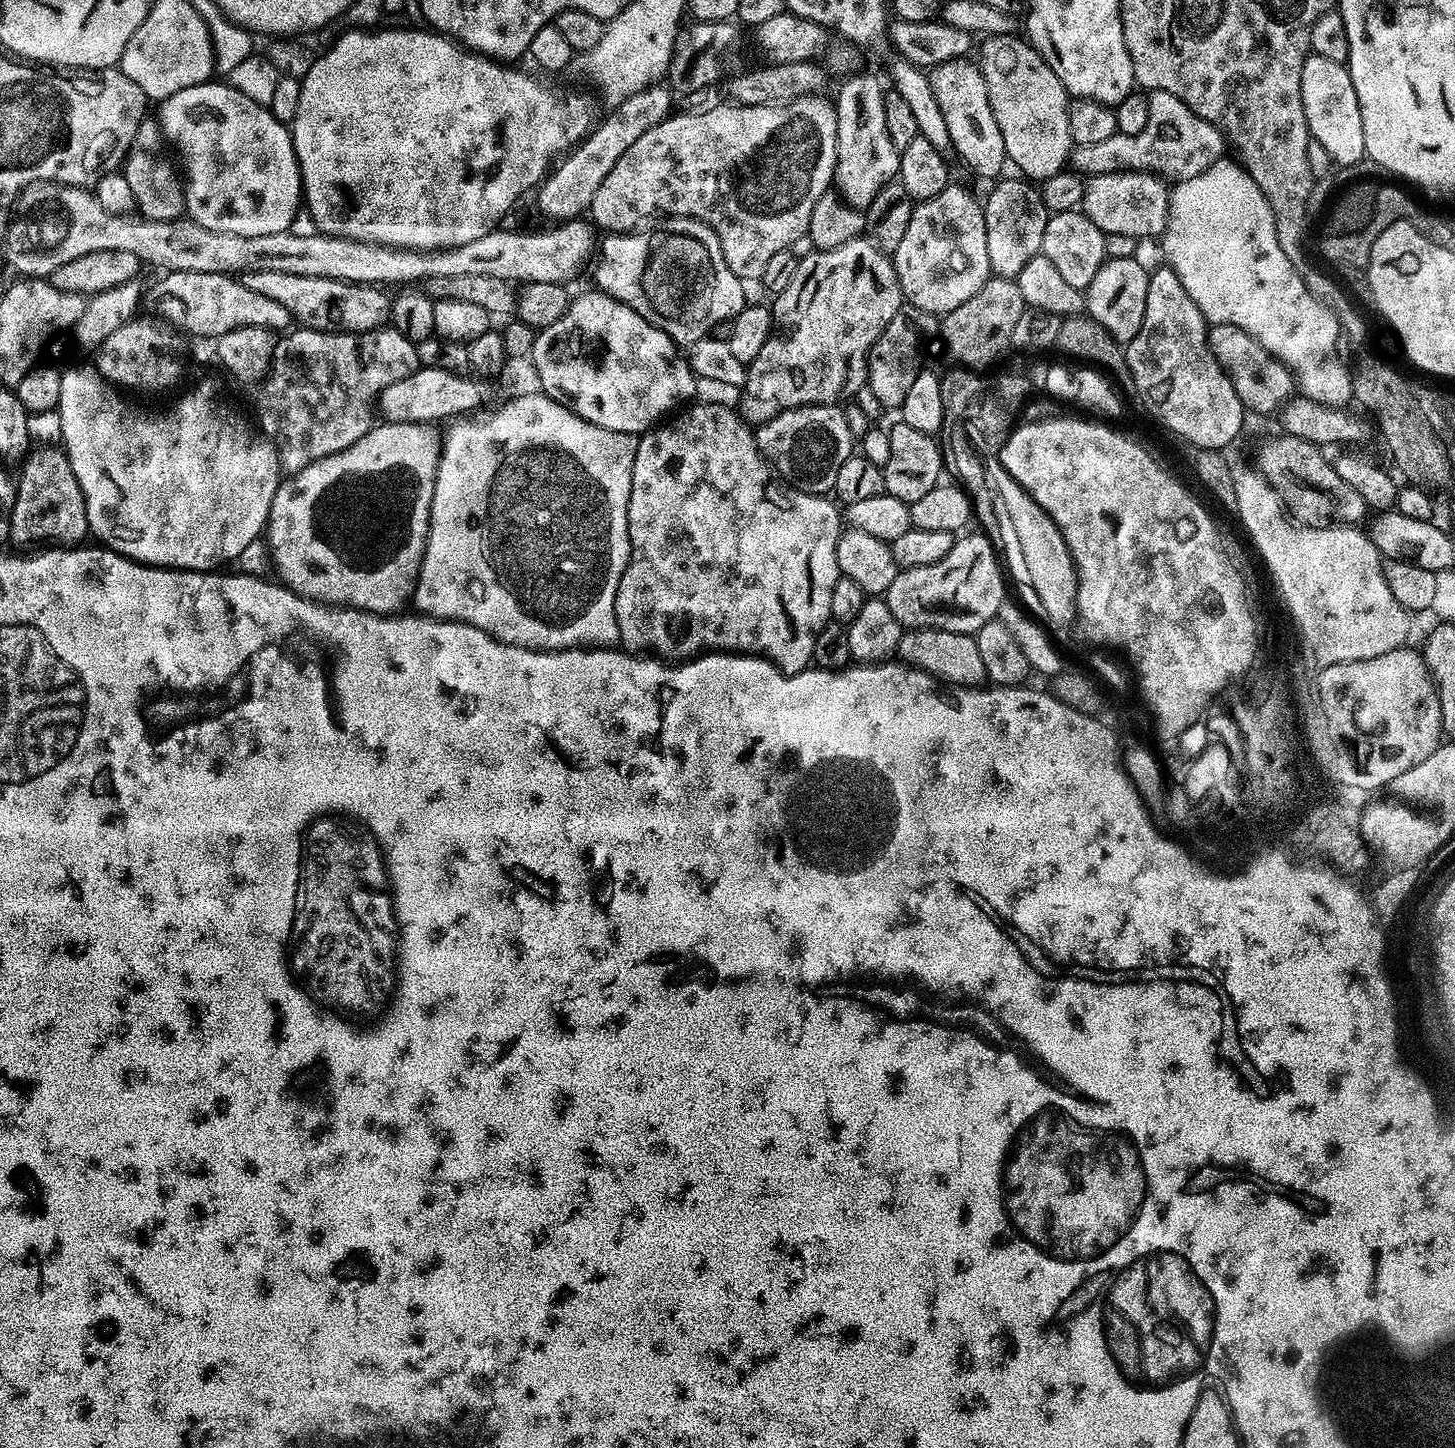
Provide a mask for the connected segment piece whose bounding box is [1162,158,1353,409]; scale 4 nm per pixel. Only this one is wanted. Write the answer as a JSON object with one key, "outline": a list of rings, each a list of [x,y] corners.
{"outline":[[[1218,159],[1209,168],[1202,170],[1202,174],[1198,174],[1189,180],[1179,181],[1171,189],[1168,198],[1168,221],[1164,227],[1162,237],[1164,256],[1168,259],[1165,260],[1167,267],[1171,268],[1174,274],[1178,274],[1182,286],[1186,286],[1186,294],[1190,294],[1190,298],[1194,298],[1198,310],[1202,310],[1202,314],[1209,325],[1229,324],[1230,326],[1238,326],[1242,330],[1246,330],[1246,334],[1250,334],[1255,338],[1275,360],[1283,362],[1284,367],[1288,369],[1294,381],[1295,387],[1298,389],[1299,395],[1304,396],[1306,399],[1312,399],[1316,403],[1324,404],[1326,407],[1339,409],[1341,406],[1346,405],[1344,403],[1347,400],[1351,401],[1353,399],[1352,372],[1349,365],[1345,365],[1340,369],[1340,364],[1334,363],[1334,353],[1332,353],[1332,339],[1334,339],[1332,316],[1327,316],[1324,313],[1324,308],[1319,308],[1316,305],[1316,300],[1308,297],[1308,292],[1302,291],[1301,284],[1294,282],[1292,268],[1287,268],[1286,261],[1284,261],[1284,250],[1282,250],[1278,242],[1275,222],[1275,216],[1271,212],[1269,202],[1263,196],[1262,190],[1258,190],[1258,182],[1254,182],[1254,178],[1250,178],[1250,174],[1245,168],[1241,168],[1235,159]]]}

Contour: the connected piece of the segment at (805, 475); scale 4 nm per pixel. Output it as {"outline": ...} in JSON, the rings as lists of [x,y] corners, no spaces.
{"outline":[[[807,404],[801,408],[780,412],[774,418],[759,425],[754,435],[760,455],[771,465],[775,475],[781,481],[791,485],[795,491],[809,492],[815,496],[828,496],[835,489],[838,470],[842,470],[842,462],[846,462],[846,458],[854,455],[854,448],[852,448],[854,437],[848,425],[848,419],[844,416],[843,407],[836,404]]]}

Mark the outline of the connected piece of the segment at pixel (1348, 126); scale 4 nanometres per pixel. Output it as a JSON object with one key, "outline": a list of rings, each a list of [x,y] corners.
{"outline":[[[1309,54],[1302,66],[1302,106],[1306,110],[1308,135],[1313,140],[1322,142],[1326,154],[1330,154],[1333,165],[1348,168],[1366,156],[1366,134],[1362,132],[1362,110],[1358,106],[1358,94],[1354,94],[1354,82],[1350,78],[1347,67],[1338,62],[1330,62],[1330,58],[1322,58]]]}

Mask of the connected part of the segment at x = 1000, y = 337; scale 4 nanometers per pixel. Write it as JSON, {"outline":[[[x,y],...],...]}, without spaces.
{"outline":[[[992,276],[983,286],[982,290],[978,290],[978,294],[974,294],[974,298],[966,298],[966,302],[962,302],[962,306],[958,306],[954,310],[943,313],[940,324],[940,336],[944,339],[944,348],[948,351],[948,356],[954,363],[960,364],[964,370],[988,370],[992,363],[1003,354],[1009,351],[1010,334],[1014,334],[1014,326],[1018,323],[1018,318],[1022,318],[1022,314],[1026,311],[1026,305],[1022,298],[1022,290],[1019,283],[1015,279],[1005,278],[1002,276]]]}

